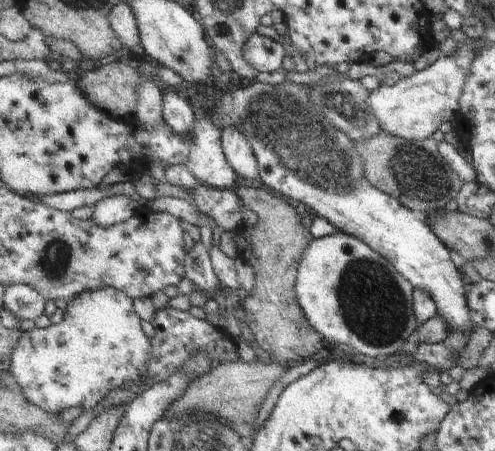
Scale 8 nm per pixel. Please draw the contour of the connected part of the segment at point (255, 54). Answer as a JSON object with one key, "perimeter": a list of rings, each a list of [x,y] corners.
{"perimeter":[[[255,33],[243,47],[245,59],[259,72],[275,73],[283,69],[285,61],[285,47],[277,41],[259,33]]]}

